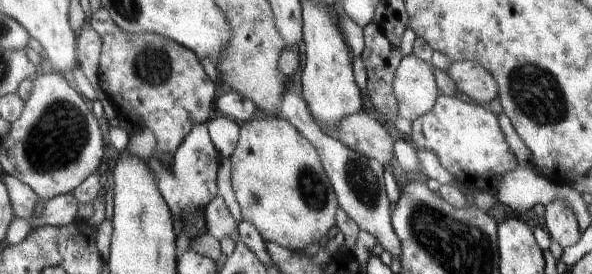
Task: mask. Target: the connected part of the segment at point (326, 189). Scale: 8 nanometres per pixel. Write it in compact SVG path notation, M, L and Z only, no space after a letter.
M257 117L239 128L239 141L229 157L231 183L234 197L240 205L244 221L252 223L265 242L272 241L292 252L303 252L312 243L318 243L328 231L337 225L336 211L339 205L326 170L316 149L290 123L280 119Z

